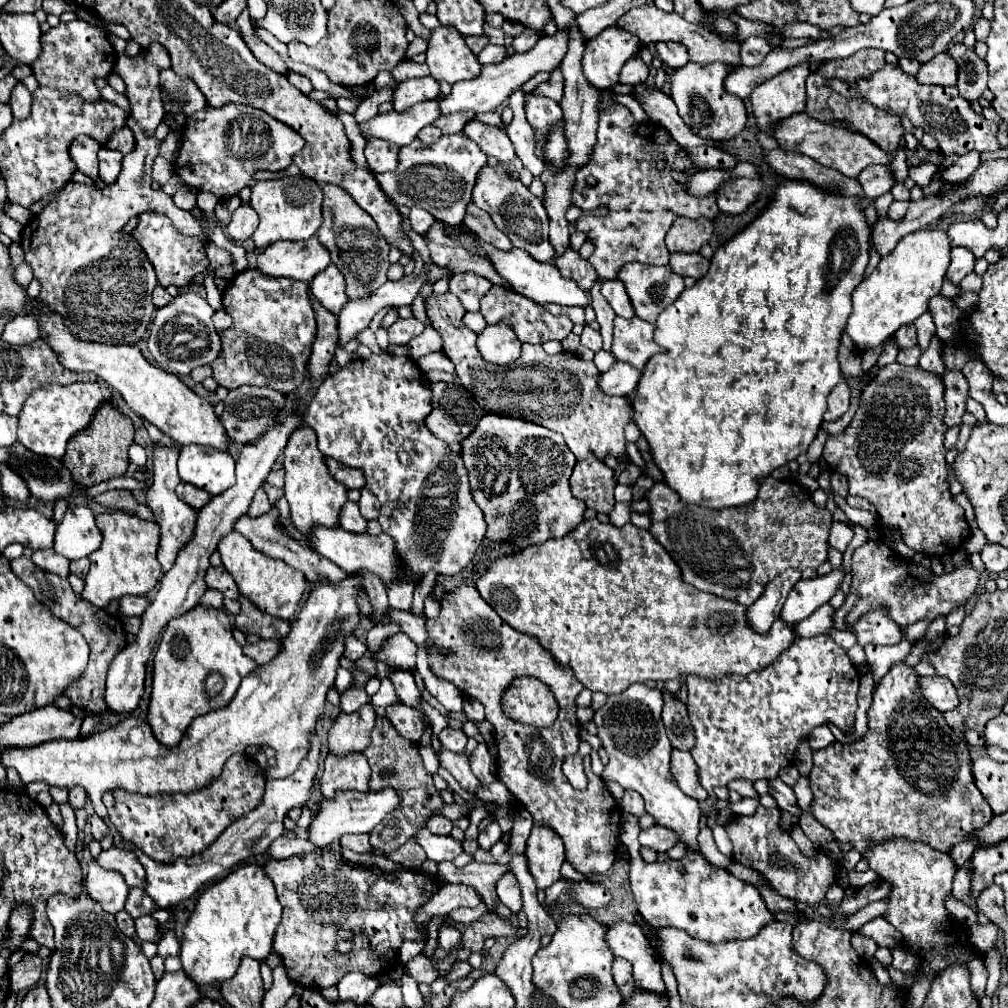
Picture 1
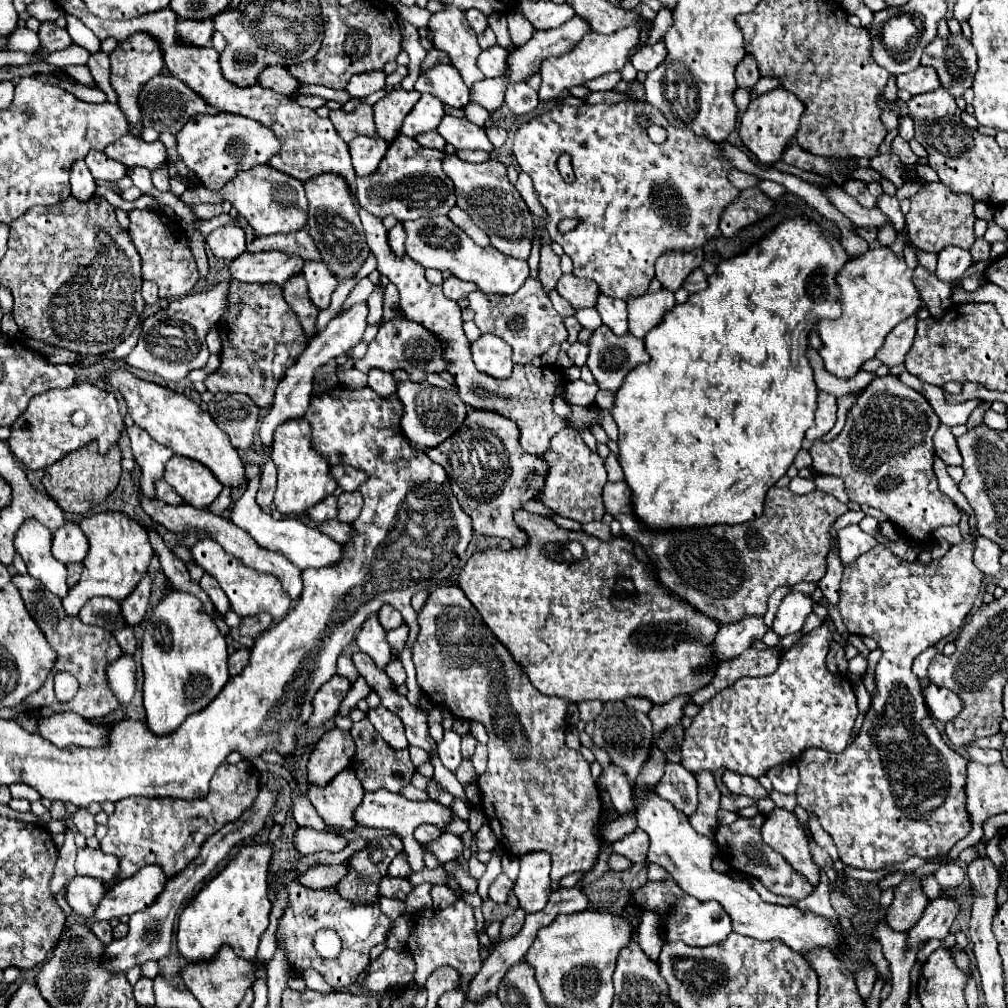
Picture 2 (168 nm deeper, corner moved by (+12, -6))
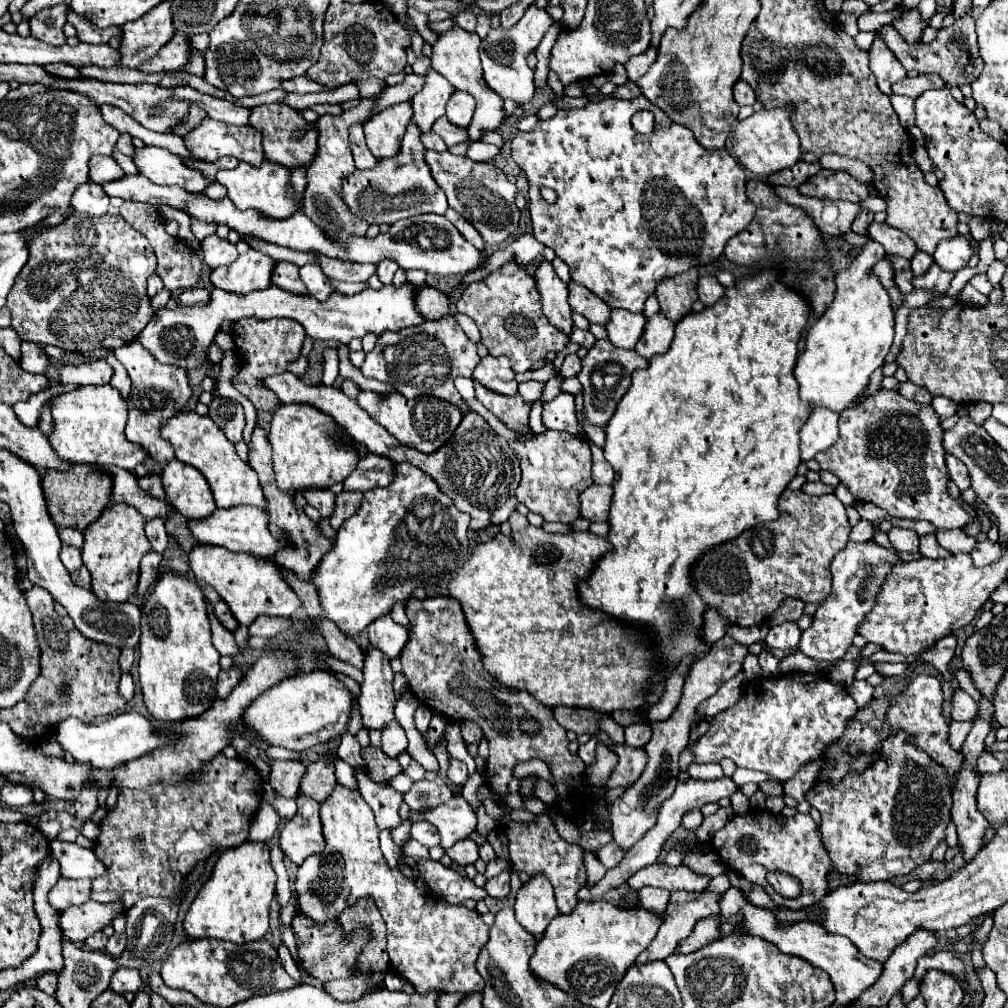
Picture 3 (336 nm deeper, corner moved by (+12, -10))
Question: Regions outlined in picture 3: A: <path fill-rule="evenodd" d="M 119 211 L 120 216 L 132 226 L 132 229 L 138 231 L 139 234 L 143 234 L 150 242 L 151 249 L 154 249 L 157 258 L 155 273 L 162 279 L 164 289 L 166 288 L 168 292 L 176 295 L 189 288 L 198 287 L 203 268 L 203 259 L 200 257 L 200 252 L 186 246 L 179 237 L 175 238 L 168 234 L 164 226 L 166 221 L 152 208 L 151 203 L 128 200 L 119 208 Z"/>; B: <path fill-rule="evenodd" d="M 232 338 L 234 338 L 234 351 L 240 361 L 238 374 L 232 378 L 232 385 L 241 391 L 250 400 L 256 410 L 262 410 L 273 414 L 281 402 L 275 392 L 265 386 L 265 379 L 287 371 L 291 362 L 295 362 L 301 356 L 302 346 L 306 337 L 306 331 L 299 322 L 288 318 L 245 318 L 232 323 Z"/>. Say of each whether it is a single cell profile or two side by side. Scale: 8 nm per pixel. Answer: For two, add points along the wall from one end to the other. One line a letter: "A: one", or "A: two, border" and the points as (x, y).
A: one
B: one

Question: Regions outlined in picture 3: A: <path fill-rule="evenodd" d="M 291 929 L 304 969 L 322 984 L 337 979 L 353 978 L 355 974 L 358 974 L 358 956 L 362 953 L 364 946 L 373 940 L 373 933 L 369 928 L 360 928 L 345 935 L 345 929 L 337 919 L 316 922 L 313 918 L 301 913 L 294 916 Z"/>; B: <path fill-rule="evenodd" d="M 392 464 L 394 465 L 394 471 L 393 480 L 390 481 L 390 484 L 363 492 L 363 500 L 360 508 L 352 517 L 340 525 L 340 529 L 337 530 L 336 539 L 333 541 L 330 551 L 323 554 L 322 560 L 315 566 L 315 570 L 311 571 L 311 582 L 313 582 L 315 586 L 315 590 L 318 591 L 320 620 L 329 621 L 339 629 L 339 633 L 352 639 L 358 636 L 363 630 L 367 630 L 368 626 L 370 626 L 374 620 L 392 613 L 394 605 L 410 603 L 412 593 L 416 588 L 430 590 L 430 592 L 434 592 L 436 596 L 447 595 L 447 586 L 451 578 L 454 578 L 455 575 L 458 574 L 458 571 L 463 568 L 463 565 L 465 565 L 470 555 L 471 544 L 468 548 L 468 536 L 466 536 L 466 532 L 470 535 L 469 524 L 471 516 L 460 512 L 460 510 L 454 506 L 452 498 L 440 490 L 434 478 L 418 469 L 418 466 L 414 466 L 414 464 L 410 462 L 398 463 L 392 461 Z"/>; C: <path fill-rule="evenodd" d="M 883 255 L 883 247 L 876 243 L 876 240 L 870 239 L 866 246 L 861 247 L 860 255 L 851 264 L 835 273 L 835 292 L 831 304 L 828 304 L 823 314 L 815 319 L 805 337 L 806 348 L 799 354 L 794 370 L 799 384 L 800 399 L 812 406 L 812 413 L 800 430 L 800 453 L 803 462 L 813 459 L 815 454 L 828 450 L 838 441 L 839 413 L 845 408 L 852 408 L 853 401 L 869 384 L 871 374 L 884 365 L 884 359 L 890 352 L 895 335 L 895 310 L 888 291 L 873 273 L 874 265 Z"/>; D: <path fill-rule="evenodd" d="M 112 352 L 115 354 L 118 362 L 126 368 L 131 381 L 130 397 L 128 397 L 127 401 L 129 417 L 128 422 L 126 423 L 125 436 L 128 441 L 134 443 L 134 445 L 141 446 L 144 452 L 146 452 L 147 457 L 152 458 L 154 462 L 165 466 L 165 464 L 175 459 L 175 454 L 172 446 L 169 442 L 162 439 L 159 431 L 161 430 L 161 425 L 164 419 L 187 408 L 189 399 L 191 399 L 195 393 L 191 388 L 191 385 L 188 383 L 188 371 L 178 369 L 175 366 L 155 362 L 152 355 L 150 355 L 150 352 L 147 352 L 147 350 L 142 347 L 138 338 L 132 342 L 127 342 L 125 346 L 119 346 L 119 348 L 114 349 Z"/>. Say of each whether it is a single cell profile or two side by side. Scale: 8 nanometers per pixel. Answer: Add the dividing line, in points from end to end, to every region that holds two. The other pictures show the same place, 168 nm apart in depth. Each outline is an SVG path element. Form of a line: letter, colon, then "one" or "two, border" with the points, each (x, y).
A: one
B: one
C: two, border (812, 407), (822, 405), (838, 413)
D: one

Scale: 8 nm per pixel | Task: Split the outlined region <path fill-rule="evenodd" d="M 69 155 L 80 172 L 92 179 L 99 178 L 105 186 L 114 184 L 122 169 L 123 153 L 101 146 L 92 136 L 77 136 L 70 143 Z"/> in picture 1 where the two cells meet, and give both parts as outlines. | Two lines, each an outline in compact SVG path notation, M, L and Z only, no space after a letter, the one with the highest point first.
M77 136L73 143L70 143L69 155L80 172L89 176L89 178L98 178L99 160L97 158L101 144L92 136Z
M102 146L97 158L99 160L98 178L106 184L105 186L111 186L122 169L123 153Z

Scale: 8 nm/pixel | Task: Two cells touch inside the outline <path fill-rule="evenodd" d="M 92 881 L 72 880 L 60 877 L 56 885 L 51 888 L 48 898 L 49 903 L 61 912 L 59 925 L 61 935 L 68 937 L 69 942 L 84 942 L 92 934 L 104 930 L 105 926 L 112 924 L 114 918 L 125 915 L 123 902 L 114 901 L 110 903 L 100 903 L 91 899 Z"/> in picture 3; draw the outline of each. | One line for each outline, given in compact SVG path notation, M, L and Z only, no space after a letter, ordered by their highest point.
M60 877L56 885L51 888L48 898L49 903L56 911L70 909L74 906L82 906L84 902L91 900L92 881L72 880Z
M95 900L84 902L61 912L59 925L61 935L68 937L69 942L84 942L92 934L104 930L112 924L114 918L125 915L123 902L100 903Z

